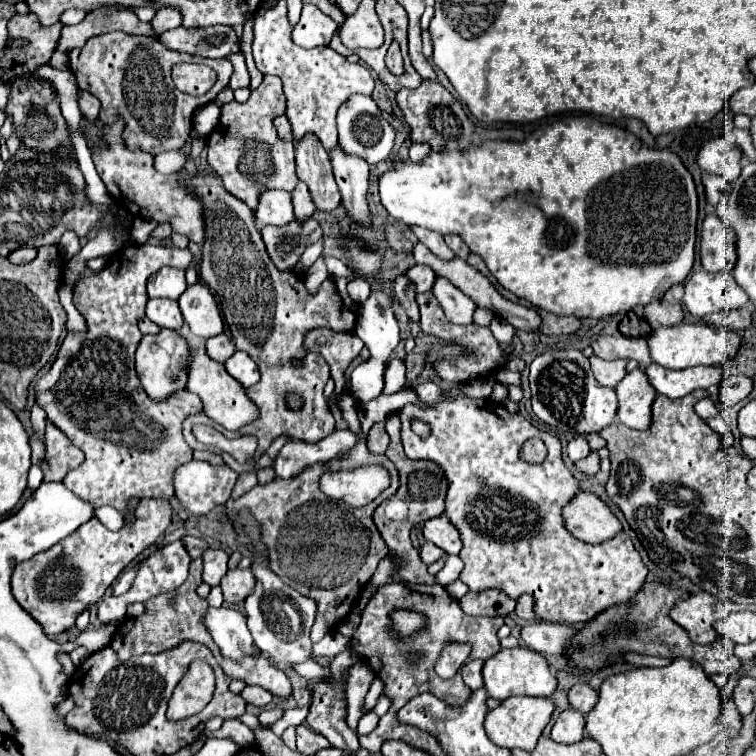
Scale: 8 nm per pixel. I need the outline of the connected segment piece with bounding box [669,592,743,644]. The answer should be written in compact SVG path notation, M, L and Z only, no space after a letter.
M707 592L691 594L685 600L679 600L671 610L669 616L677 622L683 630L687 630L689 638L697 644L709 644L718 638L713 622L725 618L731 612L739 612L743 606L739 604L723 604L715 596Z

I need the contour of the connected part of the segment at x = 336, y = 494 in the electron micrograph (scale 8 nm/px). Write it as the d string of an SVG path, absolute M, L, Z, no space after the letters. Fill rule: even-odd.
M359 466L353 470L337 470L325 472L319 478L319 490L333 500L341 500L345 504L363 506L377 498L387 486L391 478L387 468L383 466Z

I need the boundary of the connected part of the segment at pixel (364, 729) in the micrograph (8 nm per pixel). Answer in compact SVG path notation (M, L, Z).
M369 712L369 714L365 714L365 716L361 718L361 722L359 722L359 726L357 726L357 732L359 732L359 734L369 734L369 732L375 730L377 722L379 722L379 716L373 714L373 712Z

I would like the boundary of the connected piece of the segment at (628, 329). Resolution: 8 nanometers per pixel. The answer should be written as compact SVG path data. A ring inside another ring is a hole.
M627 312L625 314L625 318L619 324L619 330L625 336L649 336L651 334L651 328L649 328L647 320L637 316L635 312Z

